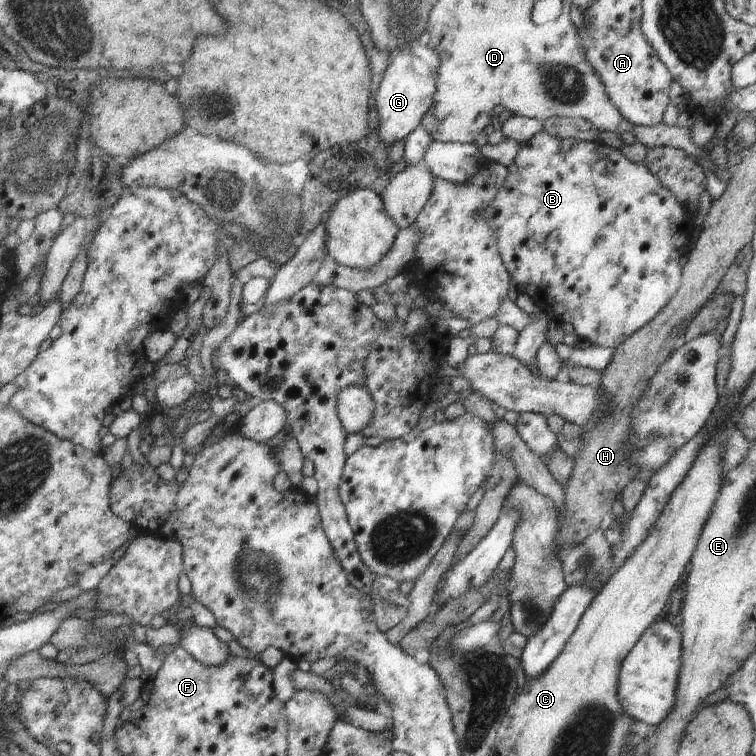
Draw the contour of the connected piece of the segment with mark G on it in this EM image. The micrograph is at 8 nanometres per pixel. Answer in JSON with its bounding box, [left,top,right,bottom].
[375,39,441,147]

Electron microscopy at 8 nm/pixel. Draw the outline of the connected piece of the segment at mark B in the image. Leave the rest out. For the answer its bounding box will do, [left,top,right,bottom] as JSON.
[481,129,695,349]

